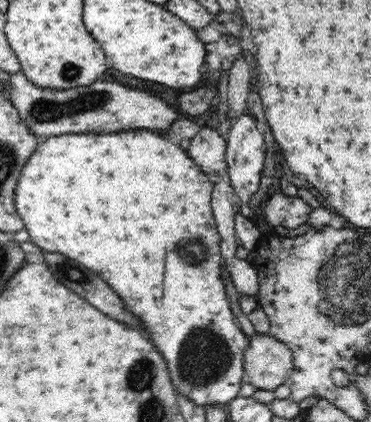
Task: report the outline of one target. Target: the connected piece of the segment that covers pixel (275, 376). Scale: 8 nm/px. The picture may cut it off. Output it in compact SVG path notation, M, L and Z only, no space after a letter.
M270 334L250 336L243 360L250 383L257 389L274 391L288 380L294 368L291 348Z

